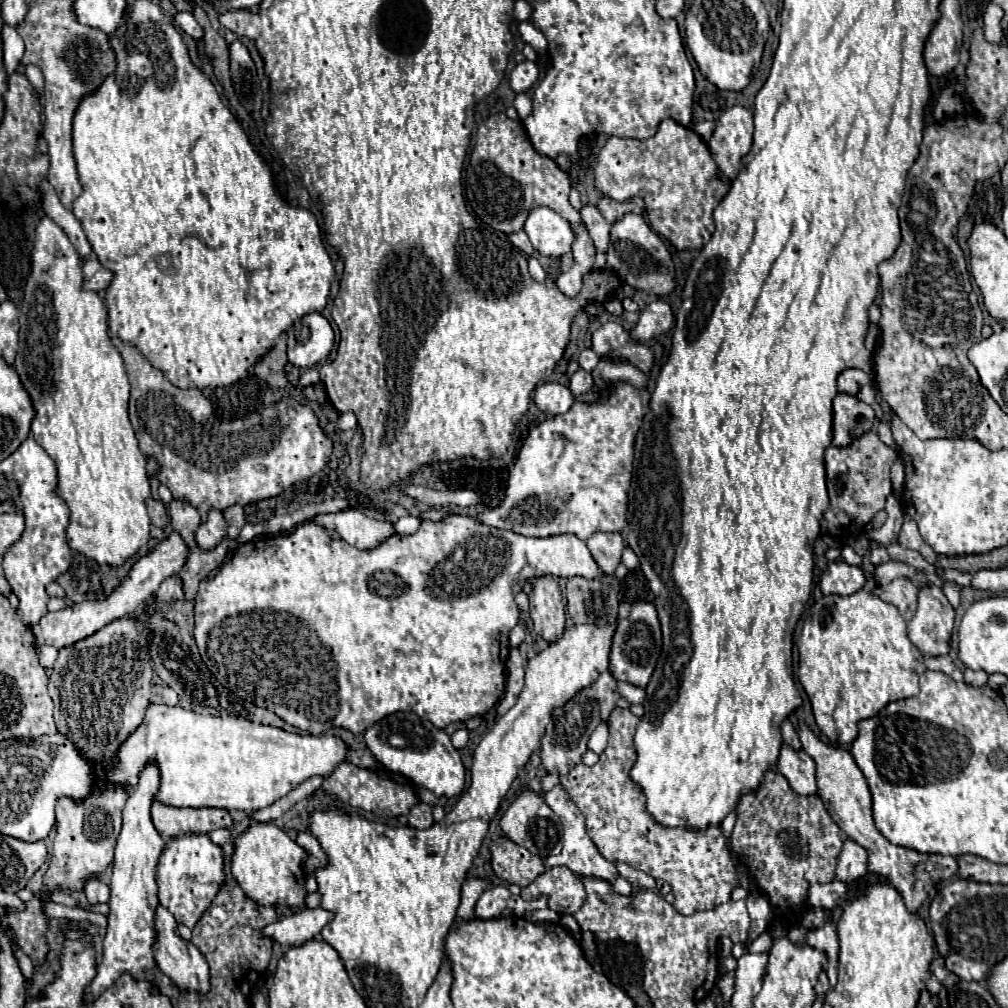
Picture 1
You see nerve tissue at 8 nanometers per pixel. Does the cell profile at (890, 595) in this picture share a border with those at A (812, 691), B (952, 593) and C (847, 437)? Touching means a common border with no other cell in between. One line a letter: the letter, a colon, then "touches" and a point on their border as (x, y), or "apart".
A: touches (888, 602)
B: apart
C: apart

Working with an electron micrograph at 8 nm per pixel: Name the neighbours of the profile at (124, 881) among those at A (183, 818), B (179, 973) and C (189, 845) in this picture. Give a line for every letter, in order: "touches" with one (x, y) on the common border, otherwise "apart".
A: touches (153, 823)
B: touches (155, 934)
C: touches (156, 872)

